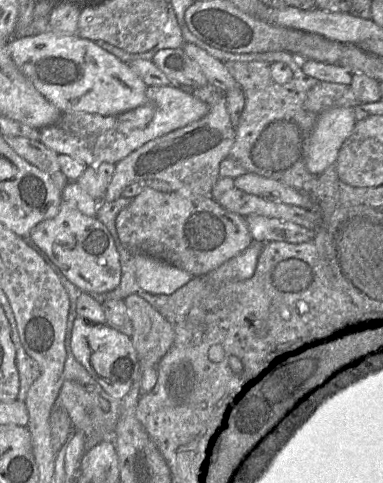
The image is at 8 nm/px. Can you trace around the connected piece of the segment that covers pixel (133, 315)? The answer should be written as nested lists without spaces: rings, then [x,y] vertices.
[[[131,294],[124,299],[133,325],[132,343],[140,364],[157,365],[173,344],[172,325],[150,303]]]

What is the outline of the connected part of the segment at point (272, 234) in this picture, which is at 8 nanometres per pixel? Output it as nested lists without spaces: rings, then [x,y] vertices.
[[[256,214],[245,218],[253,241],[303,243],[313,240],[316,234],[315,230],[277,218]]]

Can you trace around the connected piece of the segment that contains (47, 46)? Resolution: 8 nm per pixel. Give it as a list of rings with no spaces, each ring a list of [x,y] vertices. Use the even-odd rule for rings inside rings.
[[[43,33],[14,37],[10,53],[15,65],[34,87],[61,112],[116,115],[147,102],[148,86],[128,63],[79,35]]]

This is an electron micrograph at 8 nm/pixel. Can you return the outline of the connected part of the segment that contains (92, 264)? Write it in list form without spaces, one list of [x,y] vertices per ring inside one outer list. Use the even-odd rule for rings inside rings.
[[[63,202],[58,214],[38,223],[29,233],[32,240],[62,271],[67,279],[86,293],[114,290],[121,280],[120,257],[112,235],[97,219]]]

